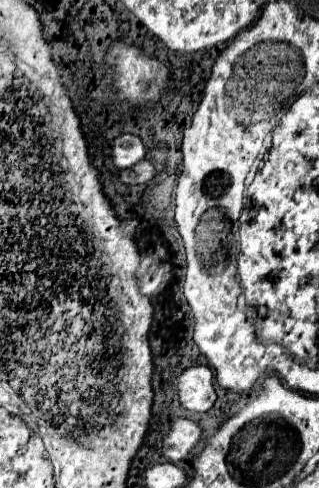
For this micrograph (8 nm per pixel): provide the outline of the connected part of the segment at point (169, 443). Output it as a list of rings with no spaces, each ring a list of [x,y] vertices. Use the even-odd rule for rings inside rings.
[[[174,419],[170,433],[164,437],[164,457],[172,463],[184,461],[198,445],[202,429],[192,419]]]

